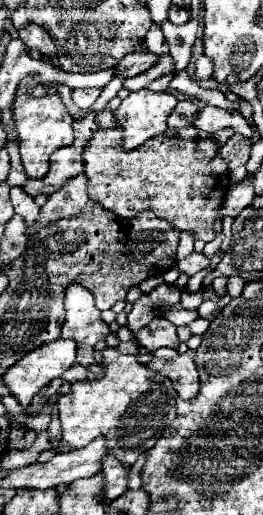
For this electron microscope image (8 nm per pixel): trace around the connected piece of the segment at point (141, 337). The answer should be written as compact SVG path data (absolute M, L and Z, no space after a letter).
M159 314L147 326L137 330L133 336L139 342L139 346L147 348L149 352L155 352L157 348L163 348L163 346L167 346L167 348L177 348L179 346L175 326Z

